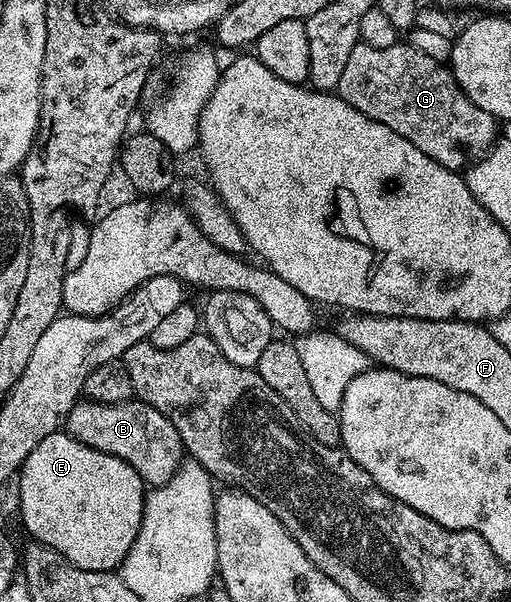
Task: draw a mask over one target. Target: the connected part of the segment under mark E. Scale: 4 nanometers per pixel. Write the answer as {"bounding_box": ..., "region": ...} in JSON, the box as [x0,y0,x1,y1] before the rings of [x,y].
{"bounding_box":[17,429,148,571],"region":[[[59,429],[28,453],[17,483],[18,507],[31,540],[51,547],[65,562],[85,571],[121,568],[136,533],[140,533],[148,494],[140,473],[128,461],[100,453]]]}

